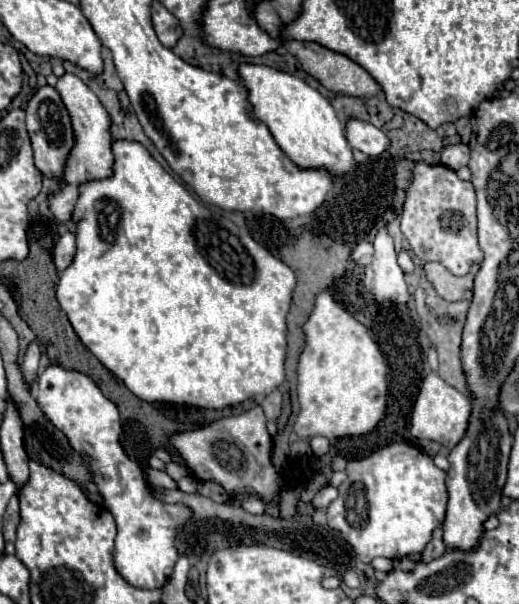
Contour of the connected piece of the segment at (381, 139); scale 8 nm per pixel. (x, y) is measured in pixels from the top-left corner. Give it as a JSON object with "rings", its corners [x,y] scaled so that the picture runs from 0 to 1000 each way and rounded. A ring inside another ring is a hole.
{"rings":[[[671,195],[667,199],[667,232],[678,245],[709,255],[709,258],[728,258],[740,248],[748,248],[751,232],[736,215],[717,209],[713,202],[690,199],[690,195]]]}

